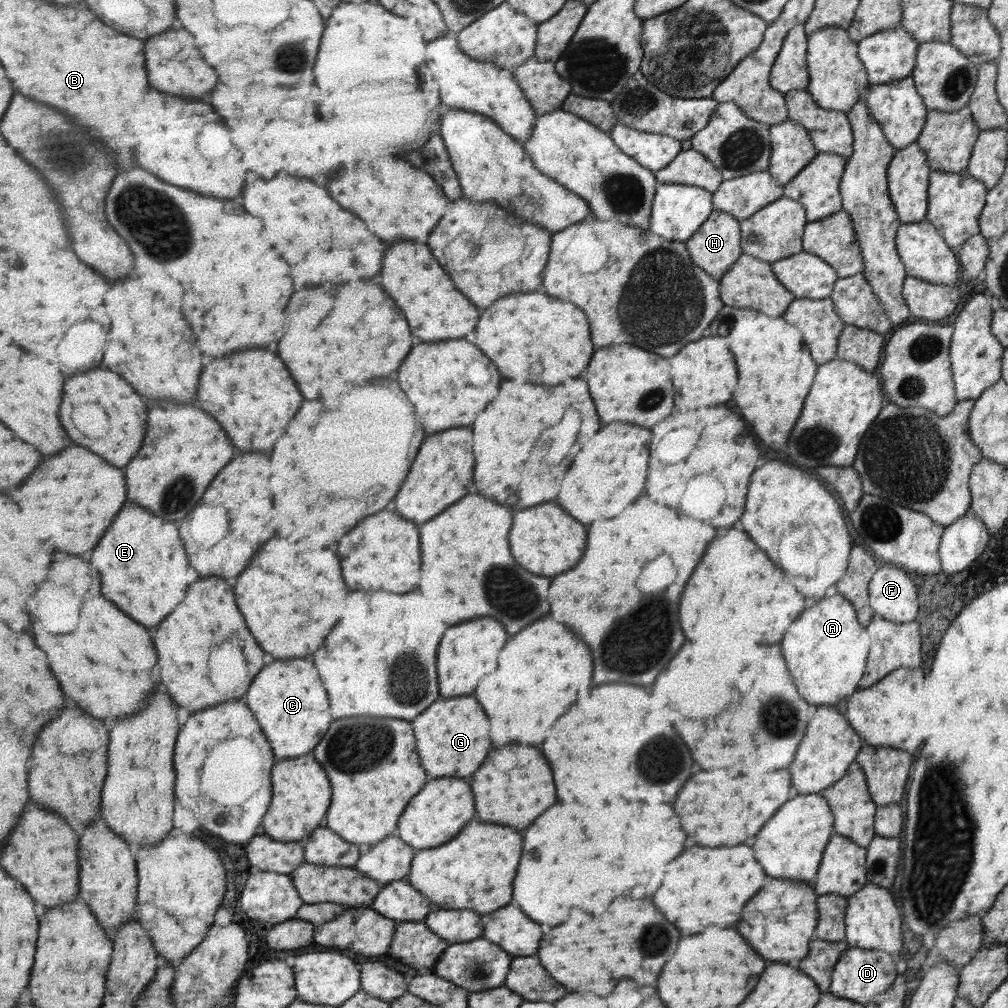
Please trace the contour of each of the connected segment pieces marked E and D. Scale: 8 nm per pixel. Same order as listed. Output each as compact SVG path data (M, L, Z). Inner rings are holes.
M131 500L91 552L91 562L105 574L105 598L117 602L121 610L149 628L161 624L165 616L183 602L191 582L199 578L195 570L189 570L179 526L175 522L165 522ZM155 544L159 544L159 550L155 550Z
M848 947L839 954L837 962L833 964L828 992L837 998L847 998L857 1004L867 1004L875 994L881 994L889 988L896 977L894 968L895 958L881 950L861 950Z

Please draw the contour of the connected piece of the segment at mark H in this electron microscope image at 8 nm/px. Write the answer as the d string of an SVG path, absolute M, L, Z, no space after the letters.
M714 209L687 242L689 258L717 282L740 256L738 224L733 215Z

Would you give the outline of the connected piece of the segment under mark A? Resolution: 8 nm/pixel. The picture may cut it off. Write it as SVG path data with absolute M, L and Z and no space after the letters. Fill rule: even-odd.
M829 592L828 595L821 597L811 608L805 608L797 620L785 630L785 636L781 640L781 654L785 658L789 676L797 688L797 694L805 698L805 702L817 705L835 706L839 700L853 694L858 689L857 683L863 676L863 670L867 662L869 637L865 627L861 627L856 620L855 610L851 603L839 593Z

